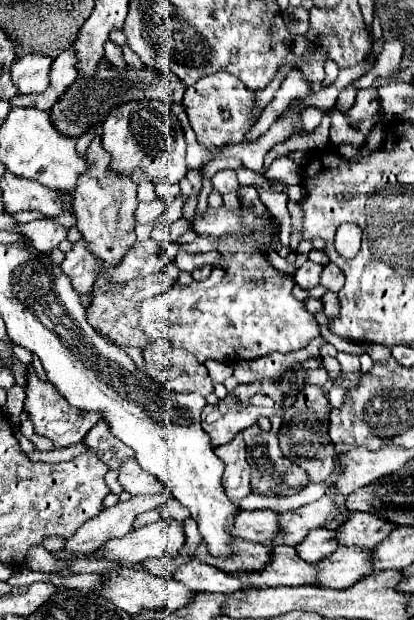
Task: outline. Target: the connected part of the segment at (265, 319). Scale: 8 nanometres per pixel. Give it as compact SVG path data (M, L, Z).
M244 203L238 205L238 209L206 209L204 215L196 213L194 217L186 219L190 223L190 229L196 235L202 237L214 237L220 239L220 249L216 249L224 257L224 265L214 267L212 275L206 281L194 281L188 287L174 285L164 295L146 299L140 305L140 327L146 335L152 335L154 339L170 339L174 345L184 347L186 351L192 351L200 363L208 359L220 359L220 361L250 361L258 357L266 357L270 353L292 353L298 349L308 347L308 343L316 337L320 337L320 325L314 319L312 313L304 307L302 301L298 301L292 295L294 279L290 275L280 273L272 267L268 261L270 251L278 251L276 235L280 233L280 223L272 215L272 219L266 219L264 215L258 215L252 207L246 207Z

